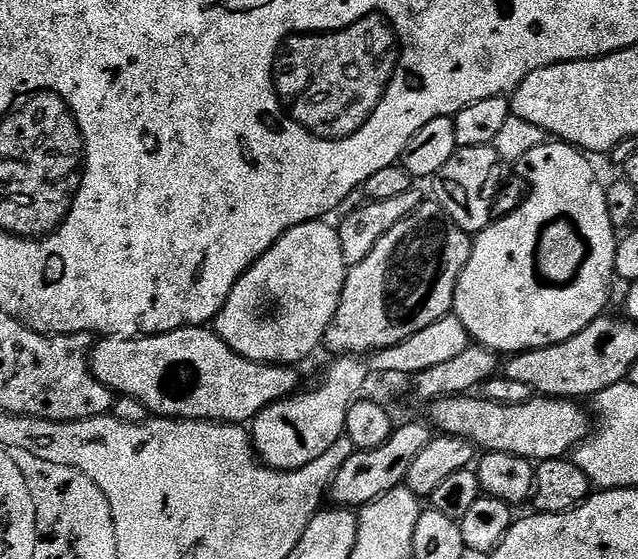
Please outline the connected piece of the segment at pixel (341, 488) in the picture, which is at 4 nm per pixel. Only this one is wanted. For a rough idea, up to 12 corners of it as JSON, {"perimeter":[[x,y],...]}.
{"perimeter":[[422,421],[398,424],[387,443],[355,451],[332,478],[341,507],[401,489],[435,436]]}

